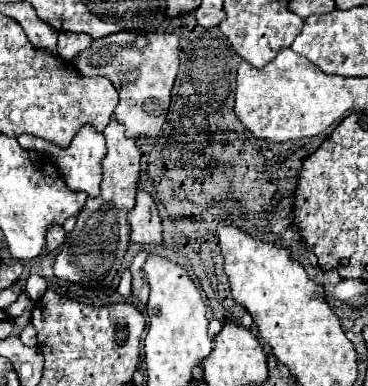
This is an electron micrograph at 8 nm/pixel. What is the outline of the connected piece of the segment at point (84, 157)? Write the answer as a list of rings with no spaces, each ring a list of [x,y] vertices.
[[[84,123],[78,129],[78,133],[74,135],[74,139],[70,141],[68,147],[58,147],[58,145],[54,145],[50,141],[36,139],[36,137],[26,137],[26,135],[20,135],[18,143],[24,149],[40,151],[40,153],[48,155],[52,159],[52,163],[56,163],[56,167],[60,169],[60,177],[64,179],[64,183],[72,191],[84,191],[90,197],[94,197],[94,195],[100,193],[100,175],[102,175],[102,171],[100,171],[100,159],[106,155],[106,141],[104,141],[104,135],[100,131],[96,131],[90,123]]]

